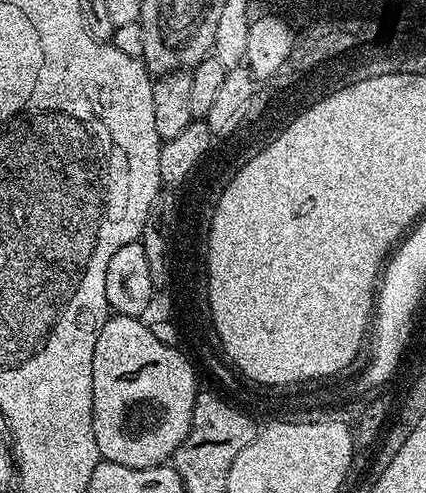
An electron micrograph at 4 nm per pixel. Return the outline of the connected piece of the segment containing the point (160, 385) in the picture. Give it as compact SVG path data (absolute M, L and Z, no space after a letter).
M111 314L106 324L100 329L96 337L96 349L92 353L92 429L96 433L96 445L98 454L102 459L107 459L120 465L129 467L156 467L165 464L173 456L174 450L182 444L184 437L188 437L192 425L192 409L194 399L200 390L198 379L194 376L195 364L189 358L181 355L177 346L170 346L152 335L152 329L141 318L133 315Z

